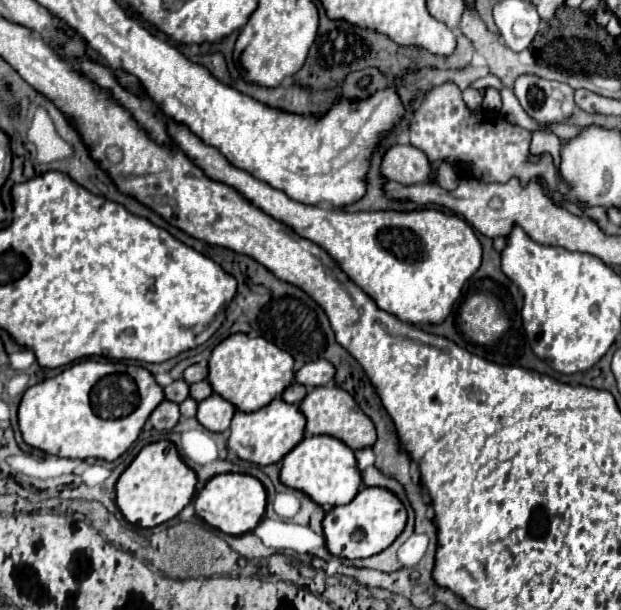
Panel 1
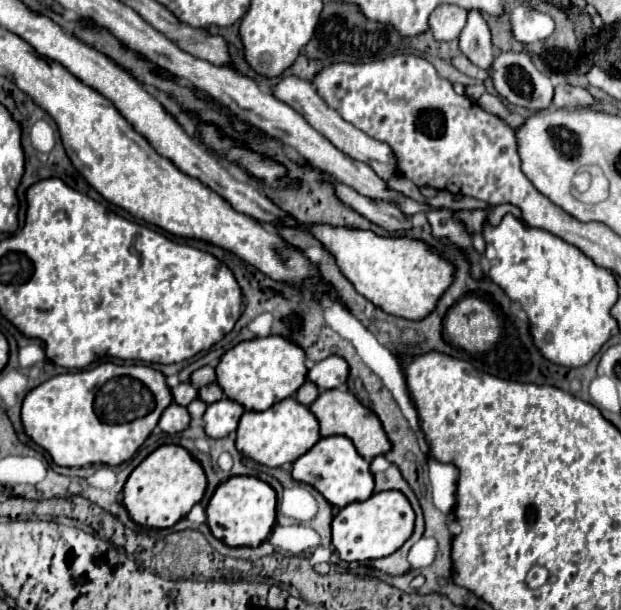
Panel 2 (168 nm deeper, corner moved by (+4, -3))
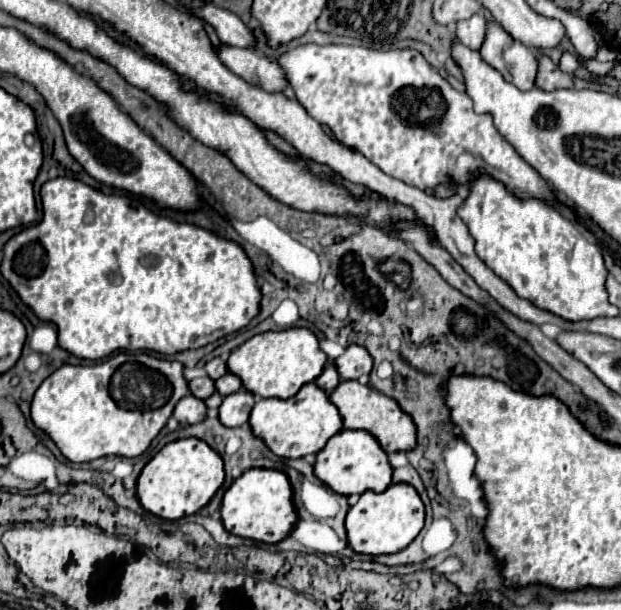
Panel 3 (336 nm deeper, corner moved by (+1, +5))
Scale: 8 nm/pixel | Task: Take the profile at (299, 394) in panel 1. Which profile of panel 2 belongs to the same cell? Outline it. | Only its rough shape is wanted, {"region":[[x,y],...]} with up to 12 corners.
{"region":[[306,383],[296,391],[296,401],[308,405],[318,397],[318,387]]}

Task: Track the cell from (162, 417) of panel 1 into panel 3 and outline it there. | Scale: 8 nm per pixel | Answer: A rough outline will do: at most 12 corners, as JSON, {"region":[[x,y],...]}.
{"region":[[185,395],[173,417],[195,425],[207,417],[205,401]]}

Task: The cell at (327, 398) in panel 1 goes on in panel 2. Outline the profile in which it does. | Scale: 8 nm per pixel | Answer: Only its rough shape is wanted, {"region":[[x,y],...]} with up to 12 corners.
{"region":[[322,391],[310,405],[322,437],[348,437],[368,461],[390,443],[350,391]]}

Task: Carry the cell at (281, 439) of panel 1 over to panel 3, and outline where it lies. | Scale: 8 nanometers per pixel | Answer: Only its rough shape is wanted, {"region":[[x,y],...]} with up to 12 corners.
{"region":[[323,389],[259,399],[249,425],[275,455],[319,453],[343,431]]}

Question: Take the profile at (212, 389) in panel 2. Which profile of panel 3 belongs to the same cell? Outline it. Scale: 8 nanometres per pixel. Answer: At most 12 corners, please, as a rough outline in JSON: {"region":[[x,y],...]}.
{"region":[[233,373],[215,381],[215,387],[225,397],[241,389],[241,379]]}

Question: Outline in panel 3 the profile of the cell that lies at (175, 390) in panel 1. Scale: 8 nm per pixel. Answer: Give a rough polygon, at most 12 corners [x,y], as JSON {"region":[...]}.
{"region":[[211,377],[189,381],[195,397],[207,399],[215,393]]}

